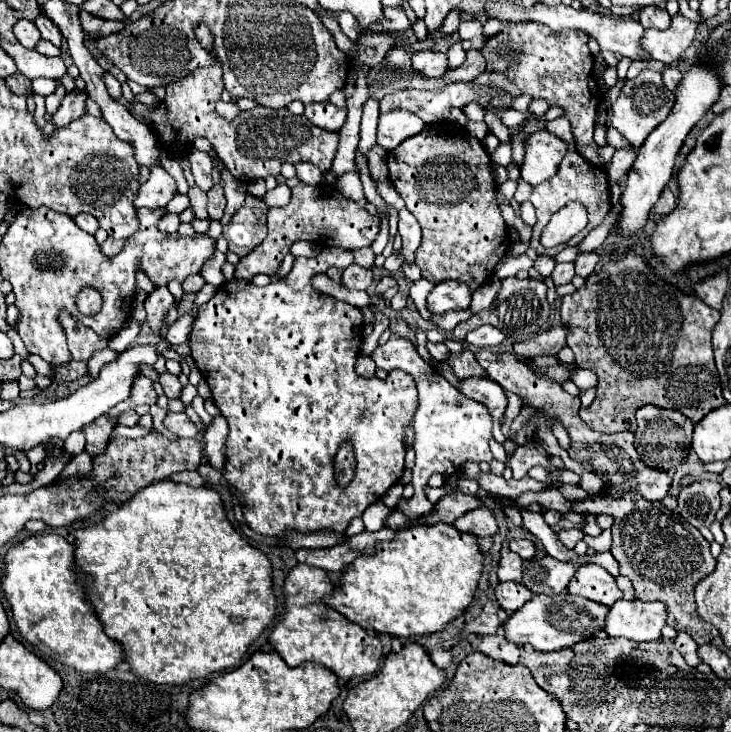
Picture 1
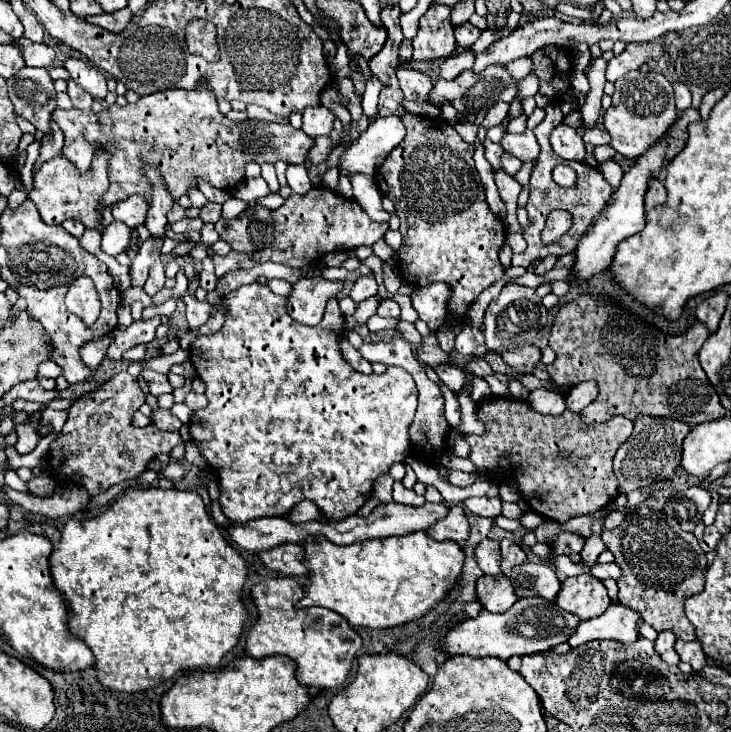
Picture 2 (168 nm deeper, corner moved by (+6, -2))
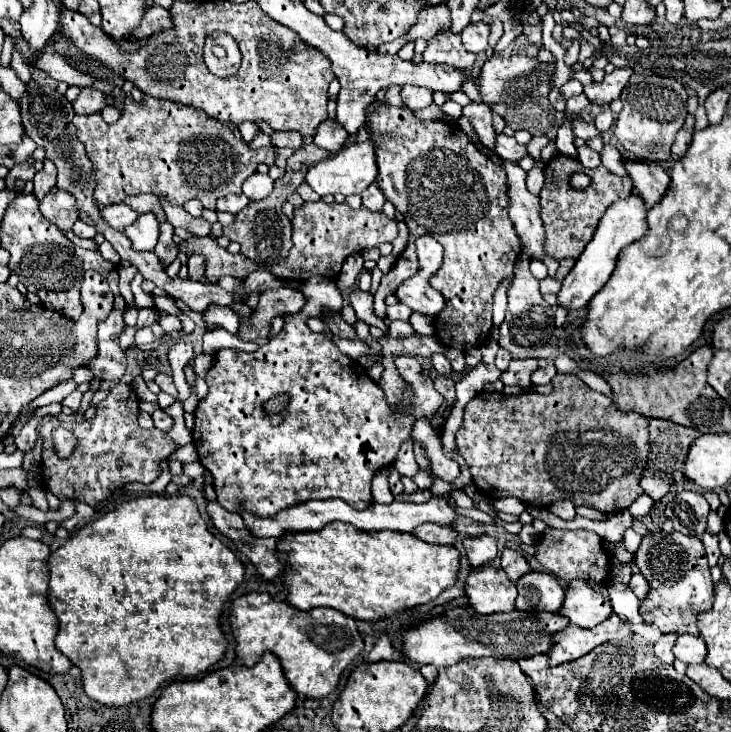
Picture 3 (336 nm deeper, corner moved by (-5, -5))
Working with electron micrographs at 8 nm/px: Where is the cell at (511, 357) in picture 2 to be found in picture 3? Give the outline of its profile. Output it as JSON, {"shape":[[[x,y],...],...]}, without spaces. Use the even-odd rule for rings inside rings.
{"shape":[[[528,358],[528,360],[512,360],[508,370],[502,372],[500,380],[504,384],[518,384],[522,388],[530,388],[530,376],[532,372],[538,368],[538,360],[536,358]]]}

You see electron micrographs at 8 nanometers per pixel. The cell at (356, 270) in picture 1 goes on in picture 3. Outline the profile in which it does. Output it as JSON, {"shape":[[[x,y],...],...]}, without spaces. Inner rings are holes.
{"shape":[[[268,288],[260,294],[258,306],[252,314],[252,326],[242,324],[238,336],[244,340],[256,340],[260,336],[268,336],[268,322],[274,316],[282,314],[296,314],[304,308],[306,296],[294,288]]]}

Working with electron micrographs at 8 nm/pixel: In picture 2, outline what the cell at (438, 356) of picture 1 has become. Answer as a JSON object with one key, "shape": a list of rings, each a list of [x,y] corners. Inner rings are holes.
{"shape":[[[399,321],[397,323],[397,327],[395,327],[395,331],[413,347],[413,349],[417,349],[419,345],[421,345],[421,335],[419,335],[419,331],[415,329],[415,325],[413,323],[407,323],[407,321]]]}

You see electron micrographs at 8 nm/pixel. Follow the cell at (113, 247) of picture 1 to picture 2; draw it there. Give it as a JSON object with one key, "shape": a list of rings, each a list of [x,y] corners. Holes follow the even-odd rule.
{"shape":[[[113,221],[111,225],[107,225],[103,229],[103,241],[101,241],[101,249],[107,253],[107,255],[119,255],[123,253],[129,243],[131,243],[131,227],[127,227],[125,223],[121,221]]]}

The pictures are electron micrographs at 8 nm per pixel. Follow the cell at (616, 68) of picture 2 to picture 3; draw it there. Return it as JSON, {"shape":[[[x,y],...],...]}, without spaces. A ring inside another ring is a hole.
{"shape":[[[630,66],[614,68],[614,72],[606,74],[600,84],[591,83],[588,86],[584,86],[584,94],[588,96],[590,102],[606,106],[606,104],[610,104],[612,100],[616,100],[620,96],[620,92],[626,86],[630,76],[632,76],[632,68]]]}

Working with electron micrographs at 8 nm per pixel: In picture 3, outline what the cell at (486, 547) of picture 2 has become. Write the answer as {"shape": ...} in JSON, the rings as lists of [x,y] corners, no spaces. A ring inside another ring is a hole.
{"shape":[[[492,536],[466,538],[464,546],[466,546],[466,552],[468,552],[472,568],[486,566],[486,564],[494,562],[494,558],[498,556],[498,546],[496,546],[496,540]]]}

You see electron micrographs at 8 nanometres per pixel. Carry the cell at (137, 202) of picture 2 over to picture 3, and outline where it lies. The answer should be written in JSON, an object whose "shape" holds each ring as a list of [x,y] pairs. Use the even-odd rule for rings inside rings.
{"shape":[[[112,204],[112,206],[102,208],[102,216],[114,230],[124,230],[132,222],[136,222],[140,214],[128,204]]]}

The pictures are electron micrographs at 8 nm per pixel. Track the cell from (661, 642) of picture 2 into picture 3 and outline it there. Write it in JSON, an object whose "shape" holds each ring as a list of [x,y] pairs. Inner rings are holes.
{"shape":[[[662,634],[662,638],[654,644],[654,654],[658,656],[658,660],[662,660],[664,664],[672,664],[674,662],[674,654],[672,654],[672,646],[676,642],[678,634]]]}

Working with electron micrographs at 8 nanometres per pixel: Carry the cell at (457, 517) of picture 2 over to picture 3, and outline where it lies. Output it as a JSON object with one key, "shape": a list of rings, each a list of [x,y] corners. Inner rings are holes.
{"shape":[[[426,522],[426,524],[418,526],[412,534],[418,536],[420,540],[424,540],[424,542],[430,542],[430,544],[454,544],[456,538],[458,538],[454,524],[440,526],[440,524],[434,524],[434,522]]]}

